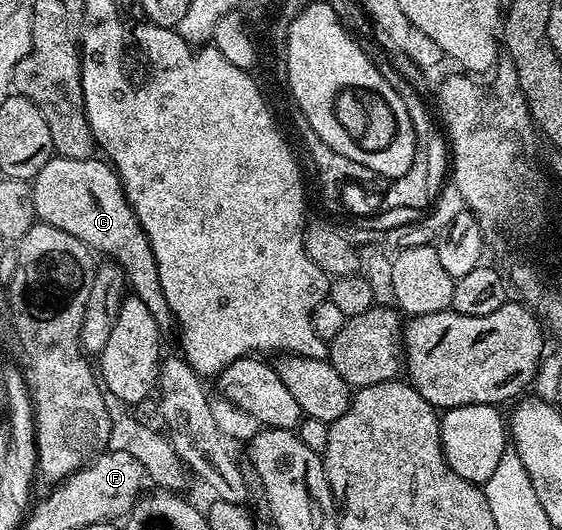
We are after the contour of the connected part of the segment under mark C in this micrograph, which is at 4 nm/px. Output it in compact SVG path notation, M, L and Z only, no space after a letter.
M52 157L32 179L33 196L37 203L38 219L55 228L63 228L63 232L71 232L73 238L78 238L82 244L101 256L108 256L125 271L125 277L132 293L147 304L151 316L155 316L155 324L162 332L174 329L173 313L167 304L167 296L163 296L163 284L159 284L159 268L155 264L153 249L149 243L149 237L145 235L141 221L135 216L133 206L127 200L125 189L121 187L121 179L117 171L108 161L100 157L84 158L83 160L71 160L70 158Z

